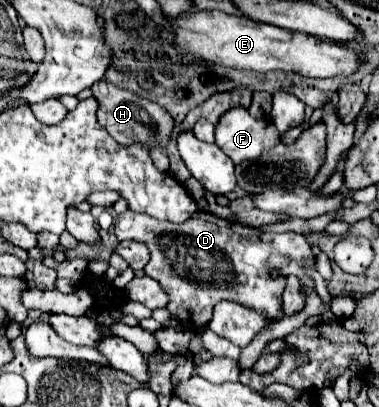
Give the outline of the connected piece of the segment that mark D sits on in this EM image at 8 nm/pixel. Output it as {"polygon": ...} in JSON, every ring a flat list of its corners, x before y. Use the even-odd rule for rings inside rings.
{"polygon":[[126,211,116,217,114,223,114,233,118,241,140,241,148,247,150,251,150,261,144,267,144,273,152,277,154,281,160,283,160,287,168,295,168,305,166,309,178,319,178,323,190,331,204,331,204,327,212,319,212,309,220,301,232,301,242,307,248,307,252,311,258,311,266,317,268,325,280,321,284,317,282,309,282,287,284,287,284,277,296,275,300,279,300,293,306,299,310,293,316,291,314,279,308,275,306,269,316,269,316,257,300,233,264,233,260,229,246,227,242,223,232,223,226,219,216,217,214,213,208,211,196,211,188,221,184,223,170,223,162,221,156,217,150,217,146,213,134,213],[278,269,280,279,272,279,270,271]]}

